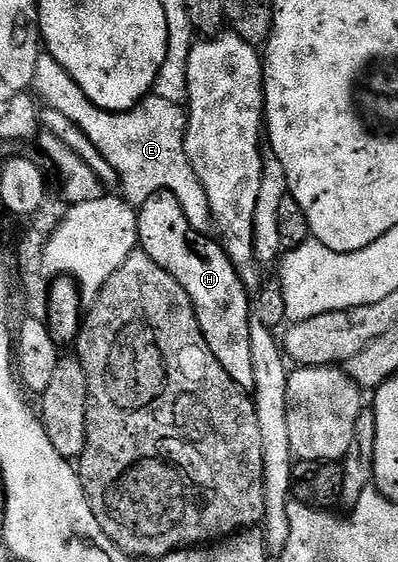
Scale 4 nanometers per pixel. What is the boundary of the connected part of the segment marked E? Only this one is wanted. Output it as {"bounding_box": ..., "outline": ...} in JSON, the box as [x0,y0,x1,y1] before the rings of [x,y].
{"bounding_box":[33,52,211,232],"outline":[[[45,52],[38,55],[33,89],[38,90],[37,97],[39,99],[42,97],[49,109],[64,112],[64,116],[68,116],[68,120],[77,124],[86,133],[88,140],[92,140],[94,147],[105,156],[108,164],[112,164],[112,168],[116,168],[120,179],[120,190],[123,190],[121,193],[126,202],[135,208],[140,208],[145,204],[147,198],[159,192],[174,194],[178,197],[178,203],[182,205],[182,211],[188,216],[194,230],[202,232],[207,229],[206,225],[211,225],[208,196],[185,152],[187,111],[181,105],[169,103],[168,100],[162,100],[155,96],[147,96],[130,110],[121,112],[102,110],[96,104],[92,104],[92,100],[88,100],[88,96],[84,96],[84,92],[74,83],[72,76],[68,76],[65,68],[53,56]]]}

